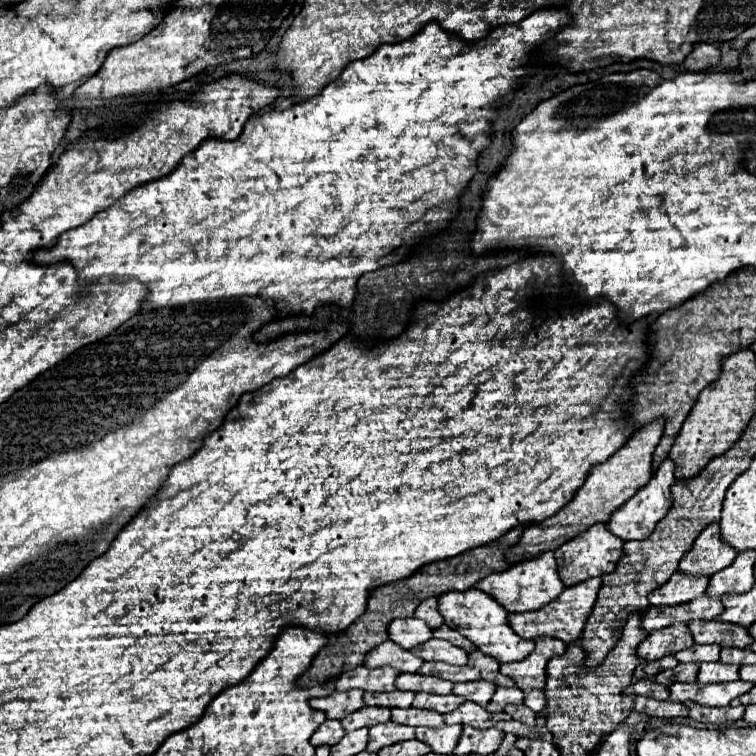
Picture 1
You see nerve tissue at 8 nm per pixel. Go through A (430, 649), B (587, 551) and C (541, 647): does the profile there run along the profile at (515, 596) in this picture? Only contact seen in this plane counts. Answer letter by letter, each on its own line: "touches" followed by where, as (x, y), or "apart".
A: apart
B: touches (557, 570)
C: apart

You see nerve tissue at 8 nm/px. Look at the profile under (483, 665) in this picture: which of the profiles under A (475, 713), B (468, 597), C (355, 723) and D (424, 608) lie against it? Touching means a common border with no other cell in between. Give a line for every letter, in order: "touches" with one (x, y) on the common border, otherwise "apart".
A: apart
B: touches (489, 656)
C: apart
D: apart

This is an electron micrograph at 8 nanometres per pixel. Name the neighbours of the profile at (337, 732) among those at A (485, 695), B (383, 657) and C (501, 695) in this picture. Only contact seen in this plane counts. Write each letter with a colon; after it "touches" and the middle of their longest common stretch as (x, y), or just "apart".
A: apart
B: apart
C: apart

